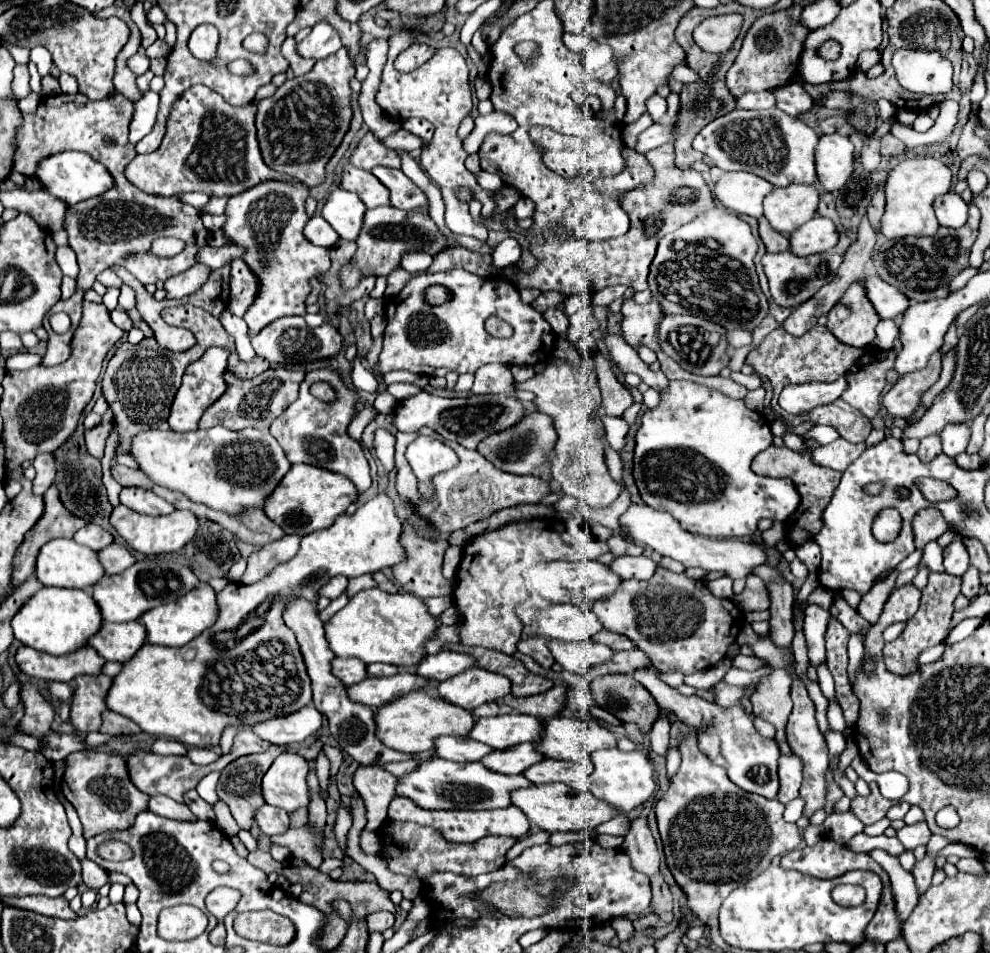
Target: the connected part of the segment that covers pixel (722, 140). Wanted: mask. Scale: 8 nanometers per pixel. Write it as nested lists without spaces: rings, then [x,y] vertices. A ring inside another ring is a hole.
[[[771,107],[765,111],[731,111],[709,125],[705,125],[693,139],[693,149],[707,155],[715,167],[723,171],[755,173],[775,187],[789,187],[793,183],[817,185],[815,147],[819,137],[815,129],[807,127],[797,117],[787,117],[783,111]]]

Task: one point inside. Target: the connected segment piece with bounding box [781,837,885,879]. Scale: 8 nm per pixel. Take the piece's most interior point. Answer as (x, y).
(828, 860)

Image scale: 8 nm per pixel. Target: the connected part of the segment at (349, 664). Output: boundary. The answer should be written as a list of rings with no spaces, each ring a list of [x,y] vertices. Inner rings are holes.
[[[335,657],[333,659],[333,675],[339,677],[349,687],[349,685],[355,685],[355,683],[361,683],[367,677],[367,669],[357,659]]]

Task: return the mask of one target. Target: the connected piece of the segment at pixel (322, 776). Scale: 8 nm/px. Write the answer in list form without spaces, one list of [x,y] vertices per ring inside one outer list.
[[[321,751],[315,759],[315,773],[321,783],[321,791],[327,791],[330,778],[330,763],[326,755]]]

